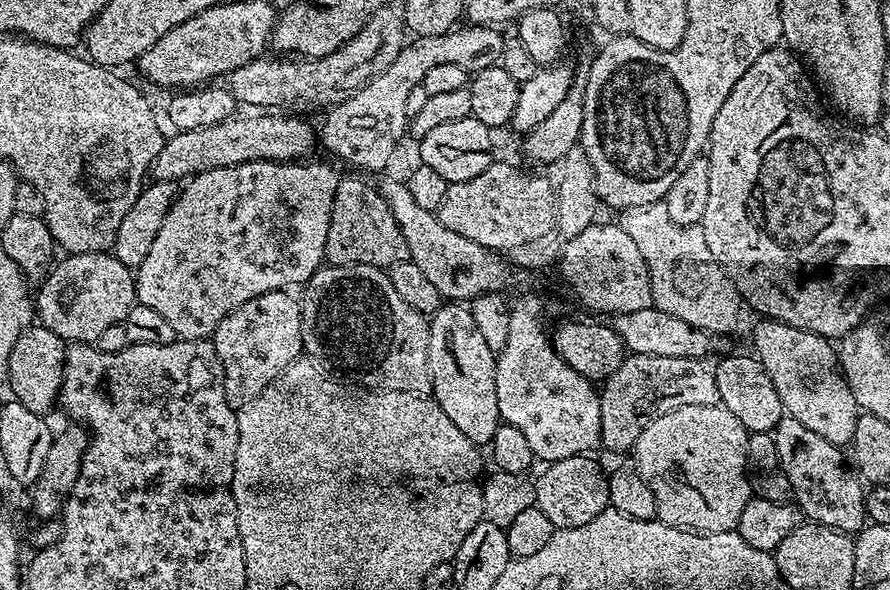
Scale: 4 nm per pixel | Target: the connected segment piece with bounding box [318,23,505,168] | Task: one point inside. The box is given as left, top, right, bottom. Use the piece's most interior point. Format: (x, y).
(364, 129)

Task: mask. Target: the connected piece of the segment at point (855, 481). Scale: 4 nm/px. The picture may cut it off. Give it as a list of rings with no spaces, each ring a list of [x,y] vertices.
[[[787,414],[780,417],[771,433],[778,450],[780,468],[786,474],[788,491],[801,513],[813,524],[821,524],[845,534],[859,532],[866,523],[866,488],[850,467],[845,449],[834,442],[826,442],[826,438],[821,438],[816,431],[802,426],[798,418]]]

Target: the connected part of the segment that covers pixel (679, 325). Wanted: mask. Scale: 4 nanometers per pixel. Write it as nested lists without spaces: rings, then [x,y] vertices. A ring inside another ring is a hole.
[[[658,307],[646,310],[630,310],[629,312],[617,312],[611,317],[612,329],[622,338],[625,349],[631,355],[658,354],[662,358],[694,358],[704,360],[711,352],[724,354],[729,351],[727,335],[716,335],[707,332],[706,329],[698,329],[684,322],[682,318],[674,314],[666,313]],[[728,348],[728,349],[727,349]]]

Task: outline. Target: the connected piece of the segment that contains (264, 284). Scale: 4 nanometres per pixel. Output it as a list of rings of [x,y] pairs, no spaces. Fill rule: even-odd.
[[[316,158],[304,160],[291,160],[285,164],[279,164],[276,160],[255,160],[254,162],[242,162],[236,166],[226,166],[218,170],[206,170],[202,174],[191,177],[179,189],[176,201],[165,214],[162,226],[158,234],[154,234],[154,242],[150,242],[150,254],[142,258],[140,267],[135,269],[136,298],[142,306],[150,306],[150,310],[158,310],[166,322],[174,329],[174,334],[182,340],[203,340],[211,337],[216,331],[218,322],[226,318],[238,306],[250,302],[250,298],[258,298],[258,294],[292,290],[297,286],[308,283],[312,275],[325,263],[324,247],[326,246],[326,234],[330,230],[330,214],[334,206],[334,194],[338,190],[342,176],[328,164],[319,164]]]

